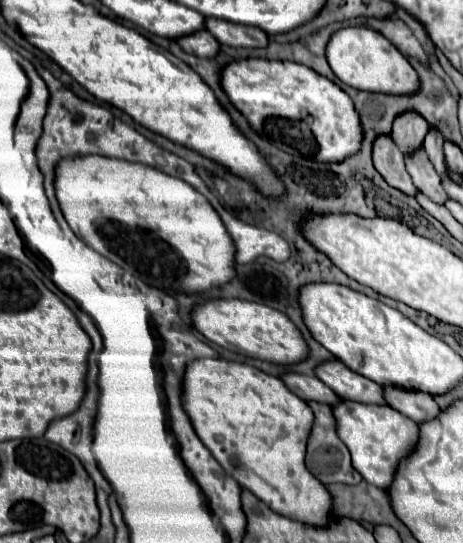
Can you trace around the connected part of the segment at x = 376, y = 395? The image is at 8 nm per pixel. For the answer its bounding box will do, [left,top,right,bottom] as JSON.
[316,360,386,406]

